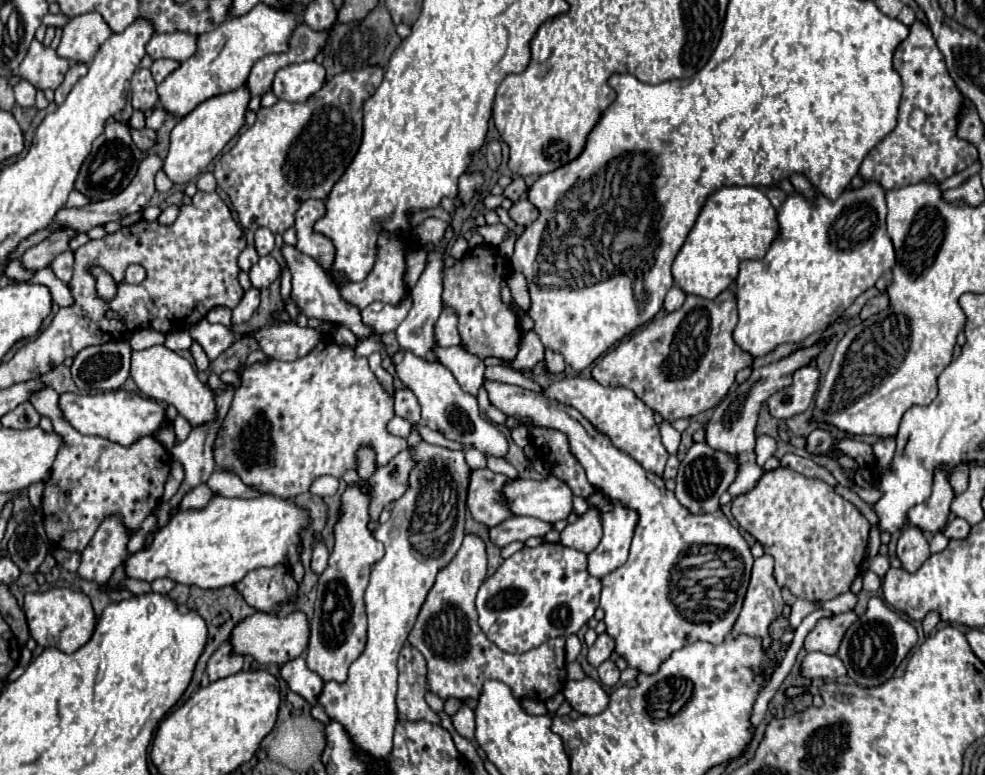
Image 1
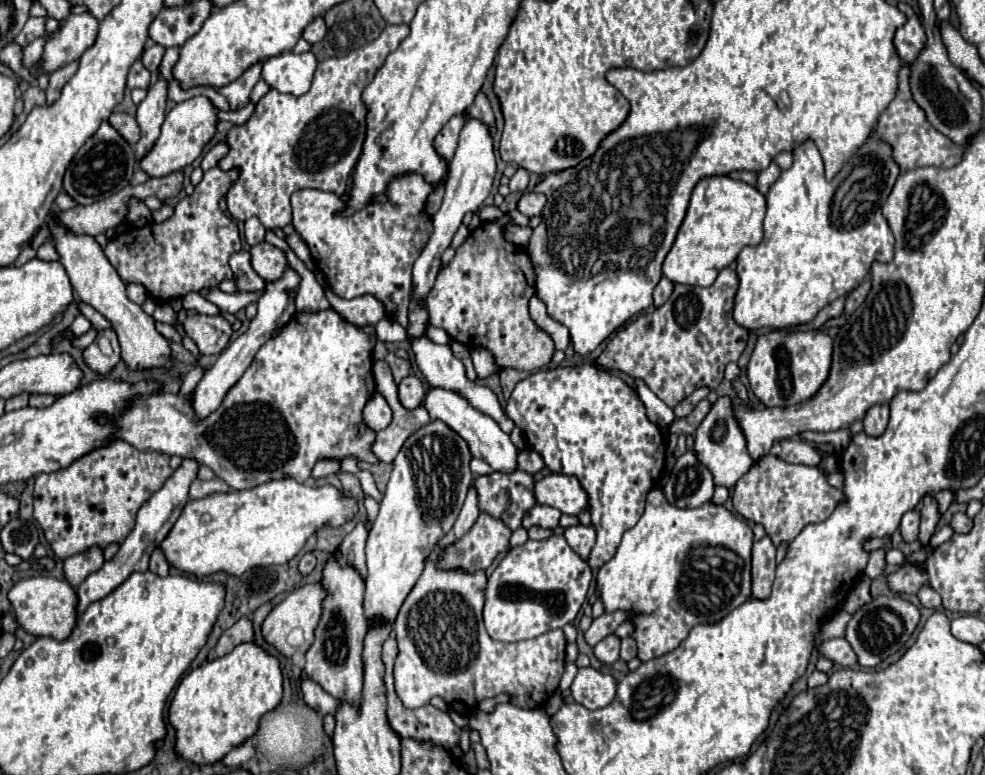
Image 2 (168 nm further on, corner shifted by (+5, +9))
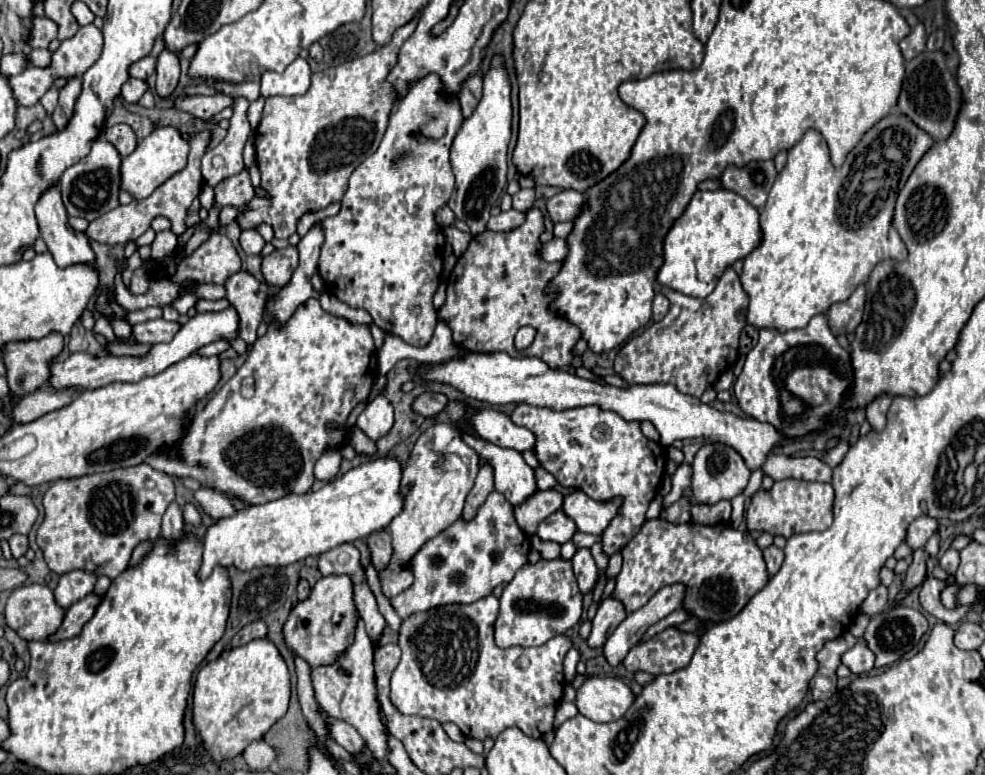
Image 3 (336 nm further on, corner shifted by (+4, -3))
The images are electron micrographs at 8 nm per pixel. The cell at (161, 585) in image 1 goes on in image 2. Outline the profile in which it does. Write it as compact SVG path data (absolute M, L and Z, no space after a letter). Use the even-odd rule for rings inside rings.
M155 548L155 552L151 554L151 562L149 562L149 570L159 574L159 576L167 576L169 574L169 562L163 554L161 548Z

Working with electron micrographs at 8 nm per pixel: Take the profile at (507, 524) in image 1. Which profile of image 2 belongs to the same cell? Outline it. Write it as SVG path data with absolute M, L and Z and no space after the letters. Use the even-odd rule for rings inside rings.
M535 504L531 508L531 512L527 512L527 516L523 518L523 526L531 528L531 526L541 526L541 528L557 528L559 526L559 518L561 512L557 508L551 506L543 506L543 504Z

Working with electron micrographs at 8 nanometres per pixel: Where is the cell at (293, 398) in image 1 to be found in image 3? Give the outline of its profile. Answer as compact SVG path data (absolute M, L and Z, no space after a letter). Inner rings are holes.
M310 298L286 324L270 324L268 332L254 342L242 368L208 400L202 410L188 412L184 436L180 438L180 444L176 444L176 456L156 452L156 456L148 456L144 462L168 476L196 478L202 486L218 490L234 500L244 500L246 504L264 504L286 494L304 494L312 488L312 468L316 460L326 450L340 450L350 442L346 420L350 412L370 396L376 378L378 358L370 328L354 326L344 318L336 318L324 312L318 300ZM248 376L254 378L252 398L240 394L240 384Z

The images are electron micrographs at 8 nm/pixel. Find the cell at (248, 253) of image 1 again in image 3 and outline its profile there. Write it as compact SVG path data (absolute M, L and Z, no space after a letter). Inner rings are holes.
M244 270L232 274L224 288L228 292L228 302L236 308L236 312L240 312L240 338L244 342L254 342L258 324L264 316L266 298L276 290Z

